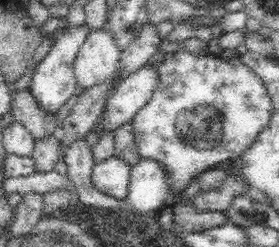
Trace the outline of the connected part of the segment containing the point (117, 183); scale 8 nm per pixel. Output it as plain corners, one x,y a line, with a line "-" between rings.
115,155
96,163
91,182
103,194
117,199
127,199
131,167

